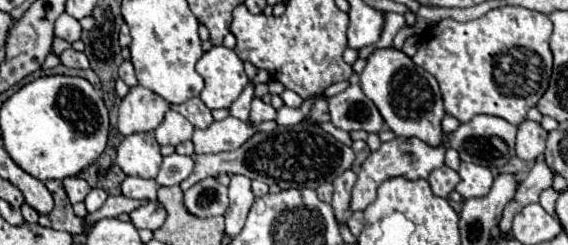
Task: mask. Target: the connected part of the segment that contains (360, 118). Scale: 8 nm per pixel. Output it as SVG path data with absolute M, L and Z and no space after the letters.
M349 85L343 93L329 97L329 115L331 123L343 131L363 129L367 133L379 133L385 125L381 113L359 85Z

